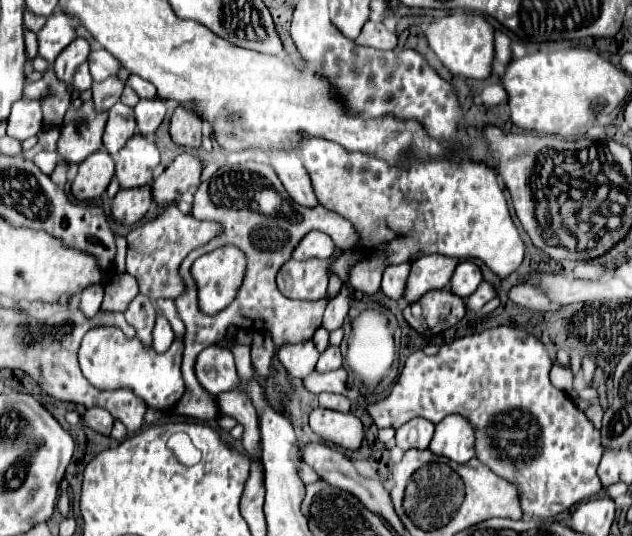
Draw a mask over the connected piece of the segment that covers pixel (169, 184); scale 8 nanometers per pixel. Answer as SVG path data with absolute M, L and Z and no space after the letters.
M183 152L175 158L175 162L159 176L153 180L151 190L153 190L153 202L157 206L167 206L169 202L177 200L183 192L189 190L189 186L199 184L201 178L201 164L199 160Z

